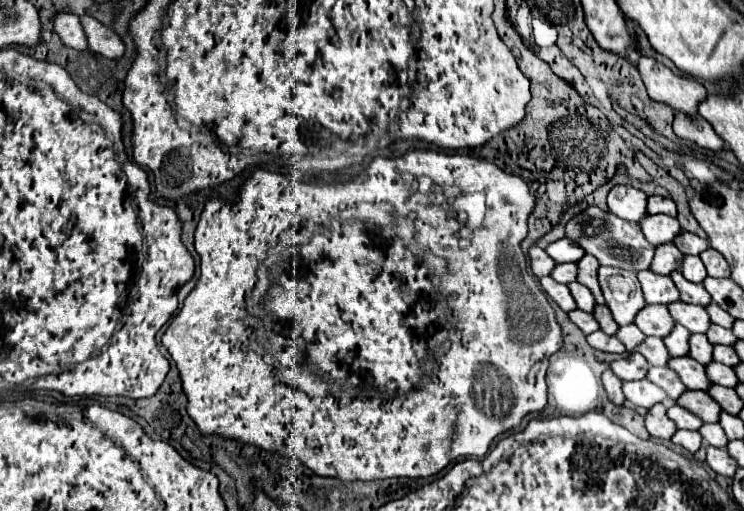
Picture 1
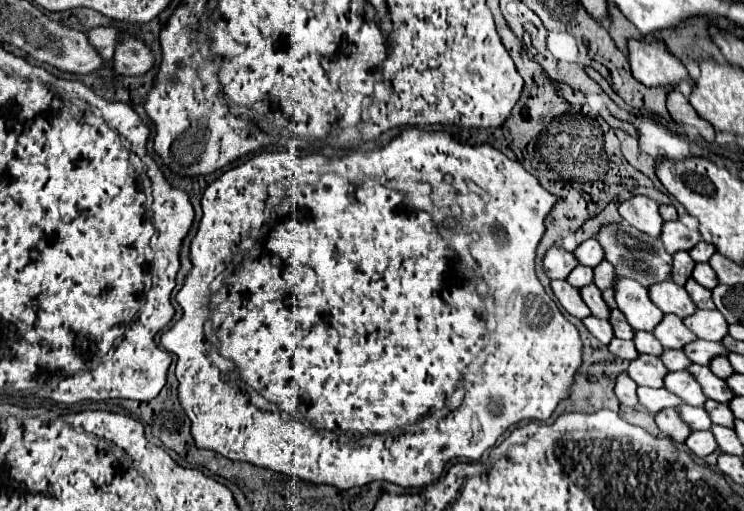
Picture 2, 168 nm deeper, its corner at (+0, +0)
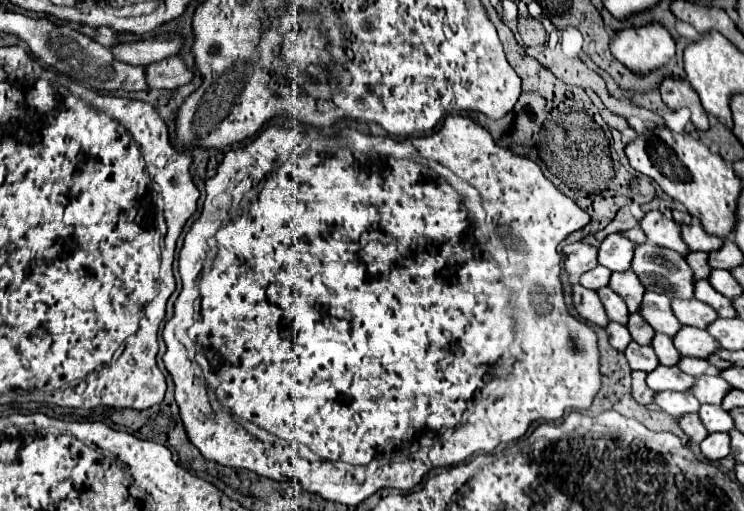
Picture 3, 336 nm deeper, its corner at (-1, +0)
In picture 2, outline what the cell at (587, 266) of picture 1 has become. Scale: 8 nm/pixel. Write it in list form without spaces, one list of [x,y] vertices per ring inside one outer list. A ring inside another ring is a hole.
[[[603,261],[603,265],[599,265],[597,269],[593,269],[595,271],[595,285],[601,289],[601,293],[603,293],[603,299],[607,301],[607,305],[611,307],[611,309],[615,309],[617,307],[617,303],[615,303],[615,277],[619,277],[617,273],[615,273],[615,267],[609,263],[609,261]]]

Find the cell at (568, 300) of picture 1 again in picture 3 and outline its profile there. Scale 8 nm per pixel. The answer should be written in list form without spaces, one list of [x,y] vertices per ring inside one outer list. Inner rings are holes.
[[[572,283],[572,305],[584,321],[600,325],[600,327],[604,327],[608,323],[608,317],[604,313],[604,307],[602,307],[598,295],[594,291],[584,289],[578,283]]]

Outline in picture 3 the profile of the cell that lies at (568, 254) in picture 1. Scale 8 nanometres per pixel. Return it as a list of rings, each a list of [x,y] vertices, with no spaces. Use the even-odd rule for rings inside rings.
[[[612,233],[598,247],[598,263],[608,267],[610,271],[630,269],[632,251],[634,251],[634,243],[632,241],[624,239],[618,233]]]

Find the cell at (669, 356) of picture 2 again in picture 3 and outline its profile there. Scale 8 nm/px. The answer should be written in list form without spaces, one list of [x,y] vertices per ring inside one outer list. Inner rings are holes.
[[[680,357],[678,367],[684,373],[692,375],[692,377],[698,377],[698,375],[718,375],[720,373],[716,367],[708,365],[706,359],[696,359],[696,357]]]

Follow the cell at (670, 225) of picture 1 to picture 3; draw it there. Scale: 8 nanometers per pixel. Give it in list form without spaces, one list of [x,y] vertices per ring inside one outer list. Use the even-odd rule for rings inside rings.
[[[692,221],[690,225],[682,225],[680,231],[690,251],[714,251],[714,249],[720,249],[720,245],[724,243],[722,239],[708,235],[698,221]]]

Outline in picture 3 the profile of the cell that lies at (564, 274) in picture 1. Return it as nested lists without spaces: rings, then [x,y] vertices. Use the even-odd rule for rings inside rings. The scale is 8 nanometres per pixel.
[[[598,265],[598,267],[594,267],[592,271],[588,271],[588,273],[580,275],[578,283],[580,283],[582,287],[586,287],[586,289],[596,291],[598,287],[606,285],[606,283],[608,283],[608,279],[610,279],[610,271],[608,271],[606,267],[600,267],[600,265]]]

